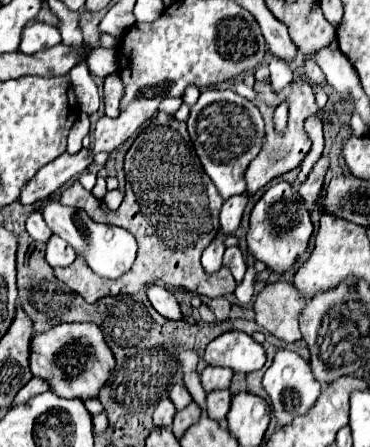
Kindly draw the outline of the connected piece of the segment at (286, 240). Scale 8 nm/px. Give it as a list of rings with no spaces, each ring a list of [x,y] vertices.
[[[279,182],[271,186],[253,206],[247,232],[247,246],[257,260],[267,264],[267,268],[271,268],[275,274],[283,274],[285,270],[293,268],[297,256],[307,250],[311,234],[313,234],[313,224],[303,198],[289,182]]]

